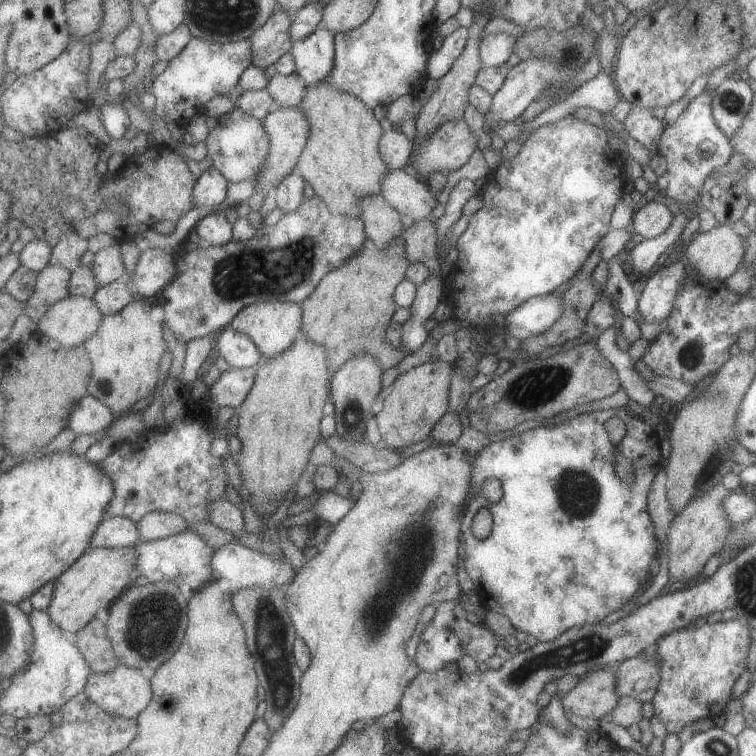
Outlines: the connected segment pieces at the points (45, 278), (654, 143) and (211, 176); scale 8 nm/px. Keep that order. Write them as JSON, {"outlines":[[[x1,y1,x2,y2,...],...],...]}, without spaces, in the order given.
{"outlines":[[[50,265,40,273,37,293,27,302,26,315,37,323,48,316,52,306,72,296,73,272,63,266]],[[631,107,623,126,627,133,651,154,659,152,660,142,666,123,656,118,651,109]],[[215,165,205,170,199,178,194,200,196,207,220,206,228,198,229,178]]]}

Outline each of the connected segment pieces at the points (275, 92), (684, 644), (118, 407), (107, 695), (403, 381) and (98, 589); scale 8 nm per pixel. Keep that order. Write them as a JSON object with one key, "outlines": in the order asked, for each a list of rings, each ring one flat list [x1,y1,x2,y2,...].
{"outlines":[[[298,72,286,76,277,73,268,88,281,107,299,107,306,100,310,84]],[[736,619,731,621,719,621,715,624,704,624,700,628,686,626,662,636,653,649,660,658,660,686,654,695,655,716,665,724,668,732,680,732,690,722,700,718,714,718,726,711,726,704,731,700,732,686,740,674,747,667,748,653,751,649,753,638,750,636,750,628,746,624,740,624]],[[139,298,124,312,106,315,98,334,86,346,94,362,94,378,90,382,90,395,96,396,116,413,134,411,134,404,151,396,158,388,162,374,162,360,168,352,169,342,163,322,152,316,154,301]],[[122,664,113,673,94,672,86,691,102,710,129,719,138,719,154,700,153,679]],[[440,359,428,361,424,364,410,369,409,371,397,376,393,382,393,389,385,398,383,409,375,418,382,439,390,448,407,448,416,442,427,442,434,425,449,411,449,386,450,373,453,365,450,365]],[[138,544,126,548,95,548,86,552,58,582,50,614,65,632,79,633,85,629,102,608,111,609,134,584,138,574]]]}

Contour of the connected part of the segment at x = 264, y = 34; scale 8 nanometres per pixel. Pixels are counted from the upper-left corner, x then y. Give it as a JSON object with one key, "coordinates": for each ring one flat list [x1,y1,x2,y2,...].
{"coordinates":[[279,8,270,22,254,34,254,64,260,68,270,68,286,54,294,50,292,26,295,16]]}

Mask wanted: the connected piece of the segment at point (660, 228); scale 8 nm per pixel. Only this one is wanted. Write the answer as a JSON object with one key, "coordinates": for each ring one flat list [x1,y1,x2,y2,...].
{"coordinates":[[658,200,650,201,634,214,634,232,645,239,660,236,672,226,675,214,671,205]]}

